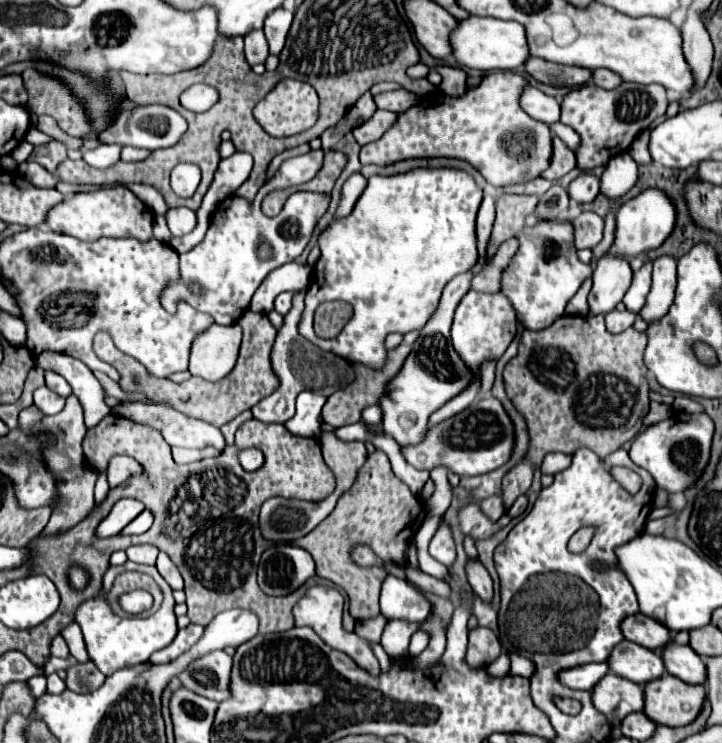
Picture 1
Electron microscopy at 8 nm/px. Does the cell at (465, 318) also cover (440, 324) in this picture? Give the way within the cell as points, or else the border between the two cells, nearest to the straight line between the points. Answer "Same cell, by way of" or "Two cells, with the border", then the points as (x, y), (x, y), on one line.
Two cells, with the border (469, 291), (456, 308), (451, 327), (451, 337), (454, 348), (461, 355), (462, 360), (465, 360), (467, 365), (474, 371), (476, 380)

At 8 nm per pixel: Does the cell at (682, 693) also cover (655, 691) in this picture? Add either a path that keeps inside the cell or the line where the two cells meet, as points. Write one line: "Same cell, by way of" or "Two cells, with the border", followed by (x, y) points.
Same cell, by way of (667, 697)

